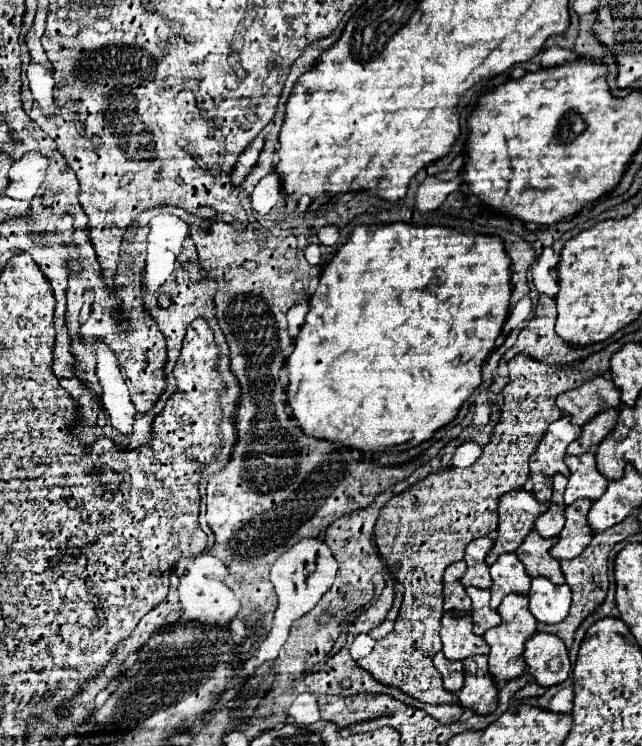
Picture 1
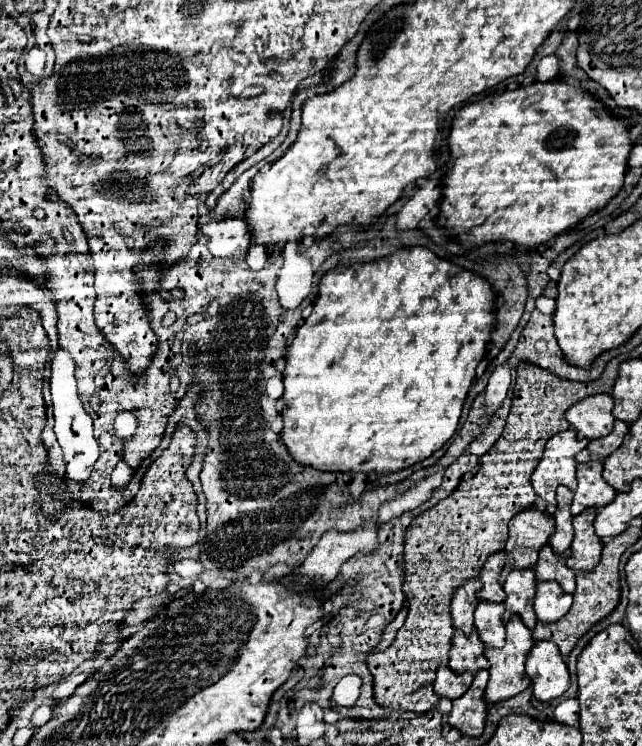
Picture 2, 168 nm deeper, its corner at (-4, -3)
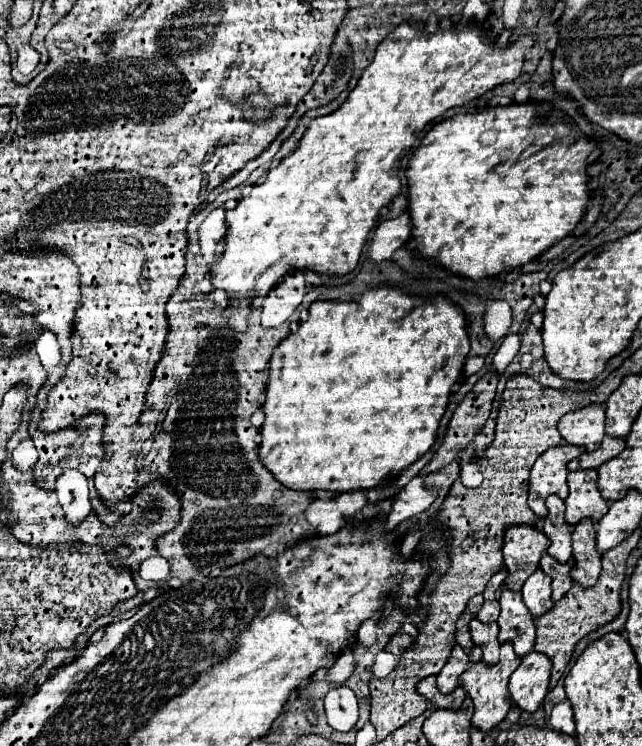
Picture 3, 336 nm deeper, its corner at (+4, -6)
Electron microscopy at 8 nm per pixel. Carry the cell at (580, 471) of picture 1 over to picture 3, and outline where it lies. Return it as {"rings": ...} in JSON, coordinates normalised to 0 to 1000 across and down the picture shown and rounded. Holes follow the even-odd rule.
{"rings":[[[900,630],[885,635],[888,662],[882,668],[882,700],[900,702],[907,694],[931,697],[944,689],[947,673],[928,654],[928,630]]]}

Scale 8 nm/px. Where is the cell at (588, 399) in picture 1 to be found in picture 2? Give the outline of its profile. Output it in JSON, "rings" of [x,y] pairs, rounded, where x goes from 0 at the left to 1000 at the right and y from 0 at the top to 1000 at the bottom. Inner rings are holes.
{"rings":[[[919,529],[882,551],[885,567],[897,575],[903,588],[935,588],[956,572],[953,559],[956,535],[950,529]]]}

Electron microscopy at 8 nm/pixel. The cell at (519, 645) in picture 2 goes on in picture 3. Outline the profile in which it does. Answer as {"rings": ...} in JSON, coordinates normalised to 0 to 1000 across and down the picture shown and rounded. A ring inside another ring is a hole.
{"rings":[[[785,861],[779,866],[779,887],[757,893],[757,887],[741,887],[735,890],[723,906],[720,906],[720,920],[726,922],[729,933],[738,941],[738,960],[735,960],[735,971],[745,973],[748,979],[766,979],[773,971],[779,971],[788,960],[788,954],[798,946],[794,938],[794,928],[791,928],[791,912],[798,906],[798,901],[807,895],[810,882],[804,879],[804,874],[798,871],[794,861]]]}

